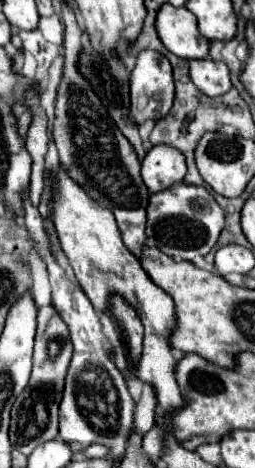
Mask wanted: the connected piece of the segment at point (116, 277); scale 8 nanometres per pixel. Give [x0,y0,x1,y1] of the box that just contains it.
[53,170,183,428]

